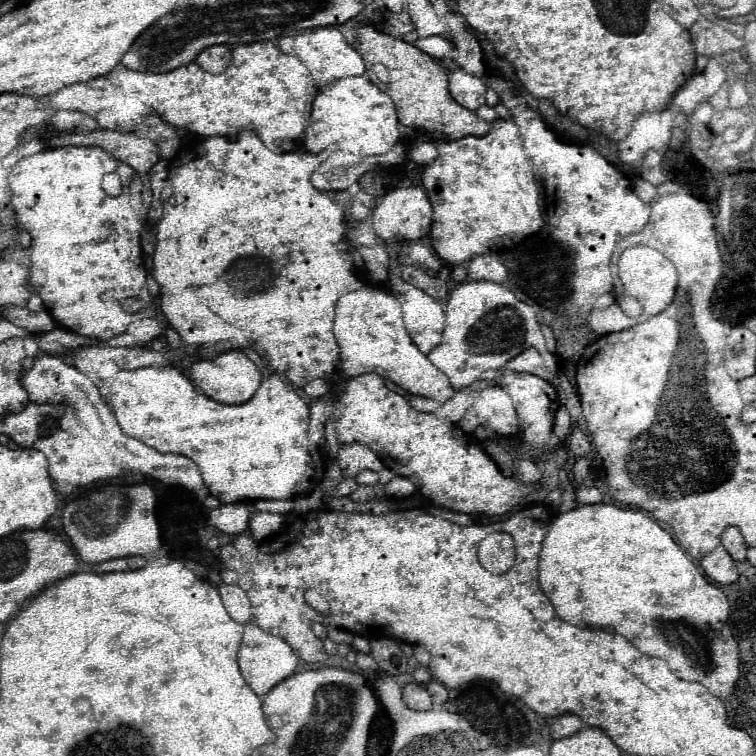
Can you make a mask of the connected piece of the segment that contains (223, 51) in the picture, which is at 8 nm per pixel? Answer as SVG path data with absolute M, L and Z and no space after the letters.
M216 43L212 47L206 47L204 51L200 51L196 63L200 67L204 67L206 71L212 73L220 73L232 59L232 47L224 45L224 43Z

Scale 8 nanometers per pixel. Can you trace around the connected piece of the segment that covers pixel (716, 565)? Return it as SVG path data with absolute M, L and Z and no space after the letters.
M718 547L714 551L710 551L708 555L704 555L700 559L700 567L702 571L716 583L720 585L730 585L736 581L738 577L738 569L736 569L736 563L730 559L730 555Z

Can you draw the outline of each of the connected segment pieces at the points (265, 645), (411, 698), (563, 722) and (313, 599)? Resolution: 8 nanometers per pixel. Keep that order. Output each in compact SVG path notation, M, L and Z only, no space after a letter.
M254 625L244 627L244 635L242 635L242 645L240 645L240 655L238 655L238 667L240 673L246 681L246 685L258 695L262 697L264 693L268 693L276 683L284 681L288 675L294 673L298 663L298 655L276 635L270 635Z
M410 683L402 689L402 695L404 695L404 703L410 709L430 709L432 707L432 697L430 697L428 689L422 685Z
M560 715L554 723L552 723L552 735L554 739L562 739L562 737L570 737L574 733L578 733L584 727L584 721L578 715Z
M308 589L308 591L304 593L304 601L306 601L306 603L312 607L312 609L316 609L316 611L328 609L326 599L322 599L322 597L318 595L318 591L314 591L314 589Z

